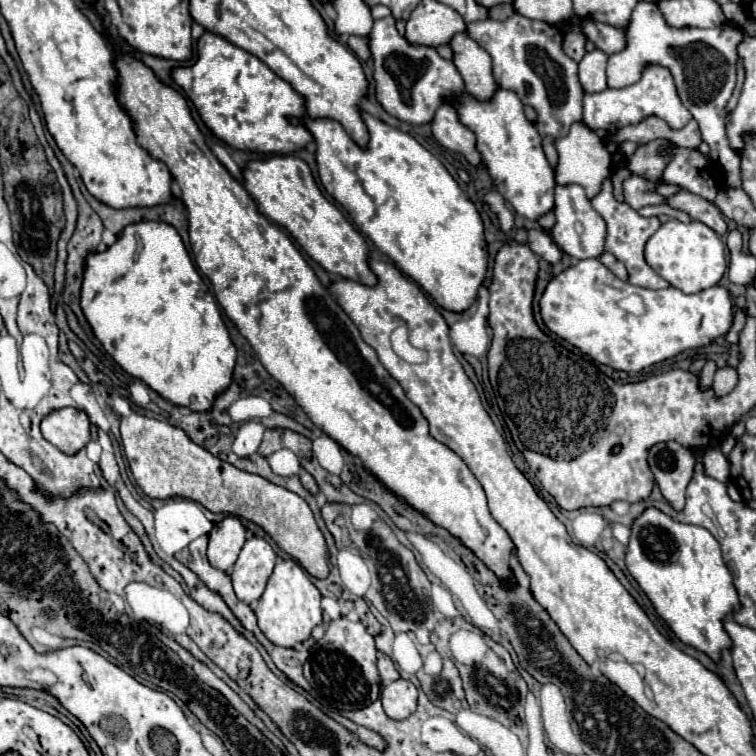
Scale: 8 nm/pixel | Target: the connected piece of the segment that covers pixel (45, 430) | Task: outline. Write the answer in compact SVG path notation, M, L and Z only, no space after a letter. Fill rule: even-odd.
M76 407L50 411L42 419L40 431L52 445L68 455L74 455L74 451L80 451L90 441L90 421L86 419L86 413Z

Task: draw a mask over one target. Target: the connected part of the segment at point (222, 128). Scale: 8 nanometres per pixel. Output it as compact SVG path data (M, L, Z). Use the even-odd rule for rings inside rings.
M206 31L198 39L196 63L174 67L170 77L194 103L204 125L222 143L234 149L252 153L294 153L312 141L306 127L288 121L290 117L304 115L302 97L258 57L232 45L220 35Z

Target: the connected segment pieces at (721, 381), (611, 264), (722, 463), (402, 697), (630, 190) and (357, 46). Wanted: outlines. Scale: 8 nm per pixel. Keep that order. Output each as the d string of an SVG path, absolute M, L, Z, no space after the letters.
M724 367L724 369L718 369L718 371L716 371L712 391L716 393L716 397L724 397L724 395L728 395L728 393L736 387L736 383L738 383L738 373L736 373L736 369Z
M602 253L600 257L598 257L618 279L622 279L622 281L626 281L626 277L628 277L628 273L626 273L626 267L612 255L612 253Z
M710 447L704 451L704 467L710 477L714 477L722 483L726 483L730 477L730 463L720 447Z
M398 679L382 687L382 695L380 695L384 711L392 719L410 717L416 711L416 699L418 699L418 689L414 687L414 683L406 679Z
M630 175L624 181L624 199L626 203L630 203L632 209L640 209L644 205L658 205L662 203L662 197L654 193L654 187L654 183L646 183L646 179Z
M348 37L348 45L350 49L360 57L360 59L368 59L370 57L370 47L368 47L368 41L362 39L362 37Z

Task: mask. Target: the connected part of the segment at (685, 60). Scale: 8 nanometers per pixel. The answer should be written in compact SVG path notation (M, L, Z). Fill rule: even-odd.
M638 1L632 19L626 27L628 45L620 53L608 57L608 87L628 87L638 83L642 69L648 65L666 67L678 89L682 105L698 121L702 141L710 145L710 161L716 167L718 179L726 187L740 187L740 157L730 147L726 129L724 129L724 107L736 85L736 47L742 41L742 29L732 23L714 29L696 29L696 27L672 27L664 21L662 11L656 3Z

